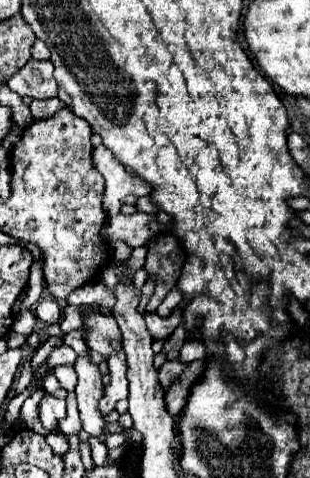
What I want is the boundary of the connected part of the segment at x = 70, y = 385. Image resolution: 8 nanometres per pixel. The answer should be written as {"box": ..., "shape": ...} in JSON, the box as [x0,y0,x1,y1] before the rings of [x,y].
{"box":[54,367,77,392],"shape":[[[58,367],[58,369],[54,371],[54,375],[58,377],[60,385],[62,385],[66,391],[74,392],[77,385],[77,375],[74,373],[72,367]]]}

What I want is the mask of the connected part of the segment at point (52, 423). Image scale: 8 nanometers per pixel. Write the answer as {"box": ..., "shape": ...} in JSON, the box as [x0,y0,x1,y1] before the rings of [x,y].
{"box":[40,395,66,431],"shape":[[[46,395],[40,401],[40,419],[48,431],[58,429],[58,423],[64,417],[66,417],[66,401],[64,399],[56,399],[52,395]]]}

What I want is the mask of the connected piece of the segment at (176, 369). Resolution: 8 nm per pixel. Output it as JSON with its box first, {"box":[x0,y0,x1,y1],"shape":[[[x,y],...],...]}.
{"box":[160,361,184,387],"shape":[[[168,361],[168,363],[164,363],[164,365],[160,367],[160,383],[162,383],[162,387],[168,387],[170,381],[172,381],[182,369],[184,369],[184,365],[182,365],[180,361]]]}

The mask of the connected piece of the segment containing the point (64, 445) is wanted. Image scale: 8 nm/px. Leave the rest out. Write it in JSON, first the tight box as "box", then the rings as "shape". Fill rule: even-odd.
{"box":[46,433,68,455],"shape":[[[48,433],[46,443],[52,447],[54,453],[64,455],[68,451],[68,437],[64,433]]]}

